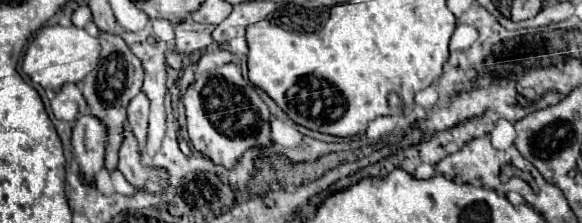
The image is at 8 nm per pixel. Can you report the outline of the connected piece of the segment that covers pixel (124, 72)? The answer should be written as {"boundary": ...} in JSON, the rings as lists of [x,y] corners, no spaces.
{"boundary":[[[100,30],[98,32],[98,42],[102,46],[100,62],[98,62],[98,68],[92,70],[82,80],[82,94],[84,94],[84,98],[90,106],[90,112],[108,126],[106,168],[114,170],[116,164],[118,164],[118,148],[120,148],[120,142],[122,142],[122,130],[124,130],[124,122],[126,122],[126,108],[128,108],[130,100],[140,92],[144,72],[142,72],[140,60],[132,54],[132,50],[122,40],[122,36]]]}

